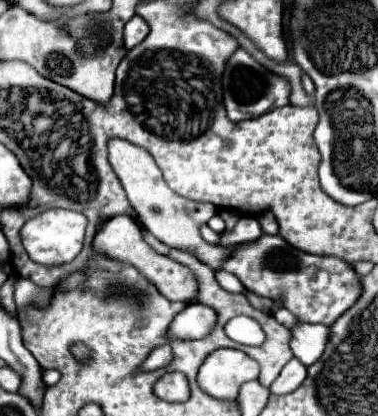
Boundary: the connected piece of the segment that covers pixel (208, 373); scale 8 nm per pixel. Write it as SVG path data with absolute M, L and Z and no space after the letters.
M214 350L200 366L200 388L218 400L234 400L244 382L256 380L260 366L240 350Z

